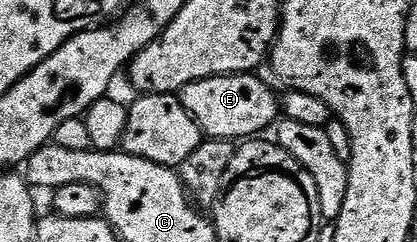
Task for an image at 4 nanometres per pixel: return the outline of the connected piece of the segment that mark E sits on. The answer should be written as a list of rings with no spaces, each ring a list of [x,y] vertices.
[[[254,73],[244,75],[217,75],[211,79],[192,81],[184,85],[180,98],[184,109],[200,125],[203,136],[211,139],[246,141],[258,137],[266,126],[280,115],[280,99],[274,91]]]

